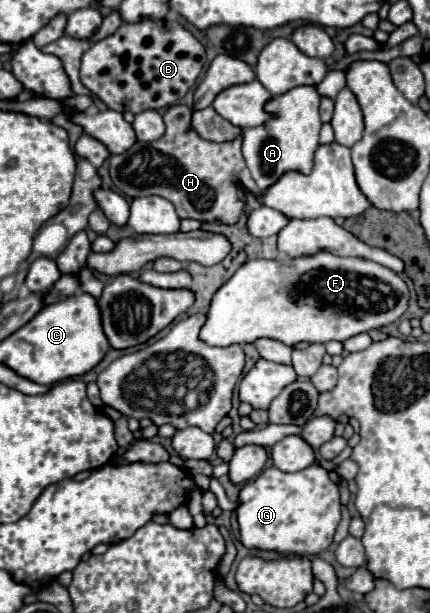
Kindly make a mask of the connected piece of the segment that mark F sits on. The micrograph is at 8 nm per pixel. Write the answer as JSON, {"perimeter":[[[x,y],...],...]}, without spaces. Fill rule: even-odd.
{"perimeter":[[[318,252],[304,258],[286,260],[250,260],[212,296],[200,340],[210,346],[228,348],[232,344],[254,344],[258,338],[280,340],[286,346],[300,342],[344,342],[356,334],[396,322],[408,308],[408,288],[402,278],[386,266],[366,258],[342,258],[330,252]]]}

